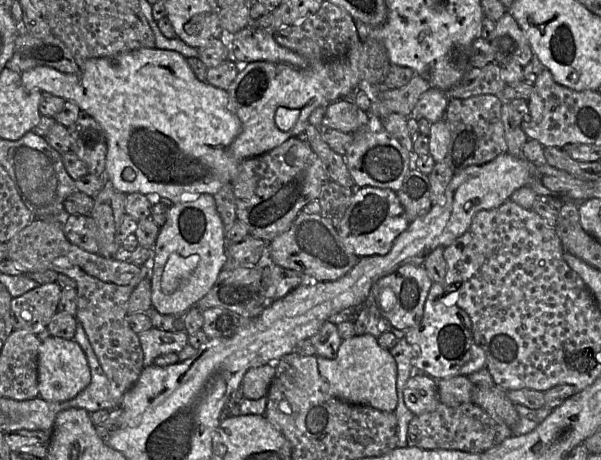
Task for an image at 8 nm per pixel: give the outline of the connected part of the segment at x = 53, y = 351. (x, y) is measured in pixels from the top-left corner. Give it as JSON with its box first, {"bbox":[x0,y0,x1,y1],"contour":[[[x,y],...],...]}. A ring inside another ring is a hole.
{"bbox":[38,336,90,402],"contour":[[[55,336],[42,341],[38,352],[38,397],[51,402],[69,401],[82,392],[90,381],[87,357],[76,341]]]}

